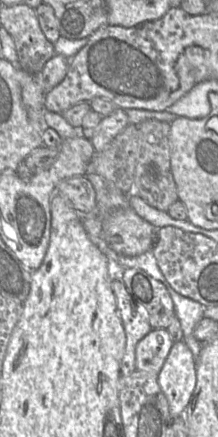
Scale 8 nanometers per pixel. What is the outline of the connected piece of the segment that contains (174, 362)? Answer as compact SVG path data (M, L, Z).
M183 340L175 342L158 373L158 383L173 419L183 417L196 381L196 358Z

